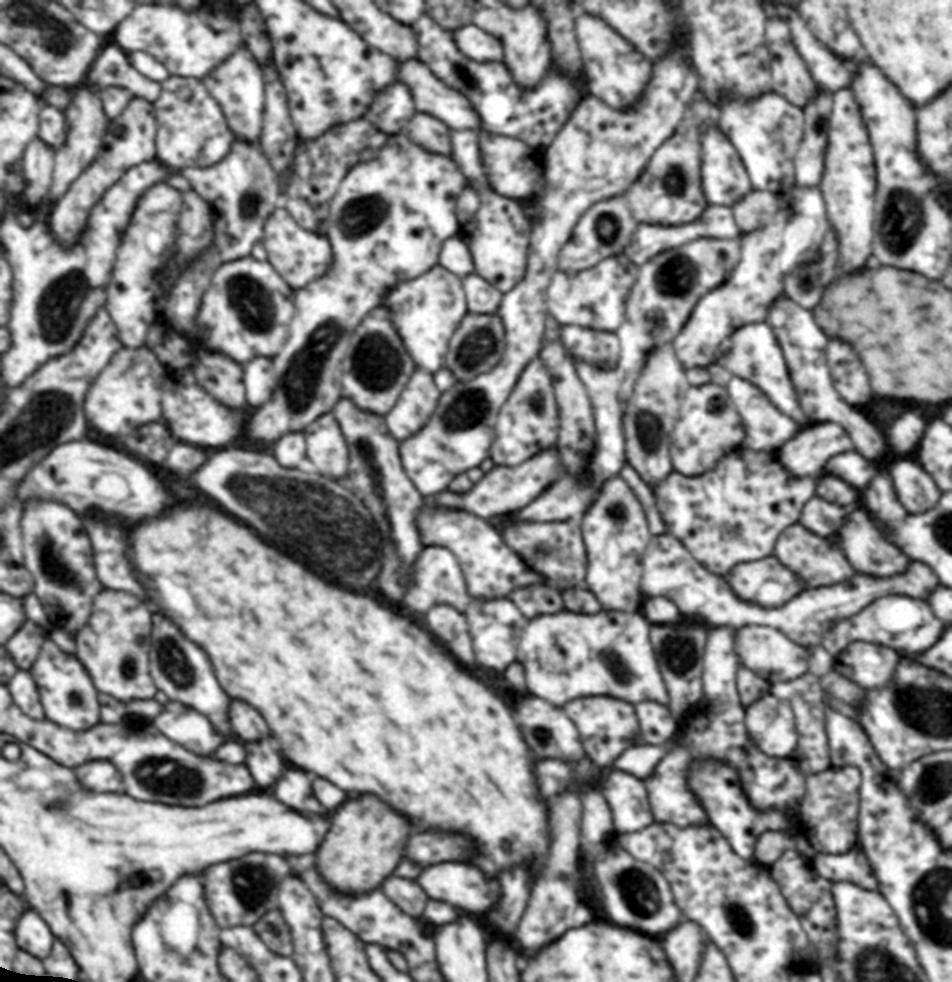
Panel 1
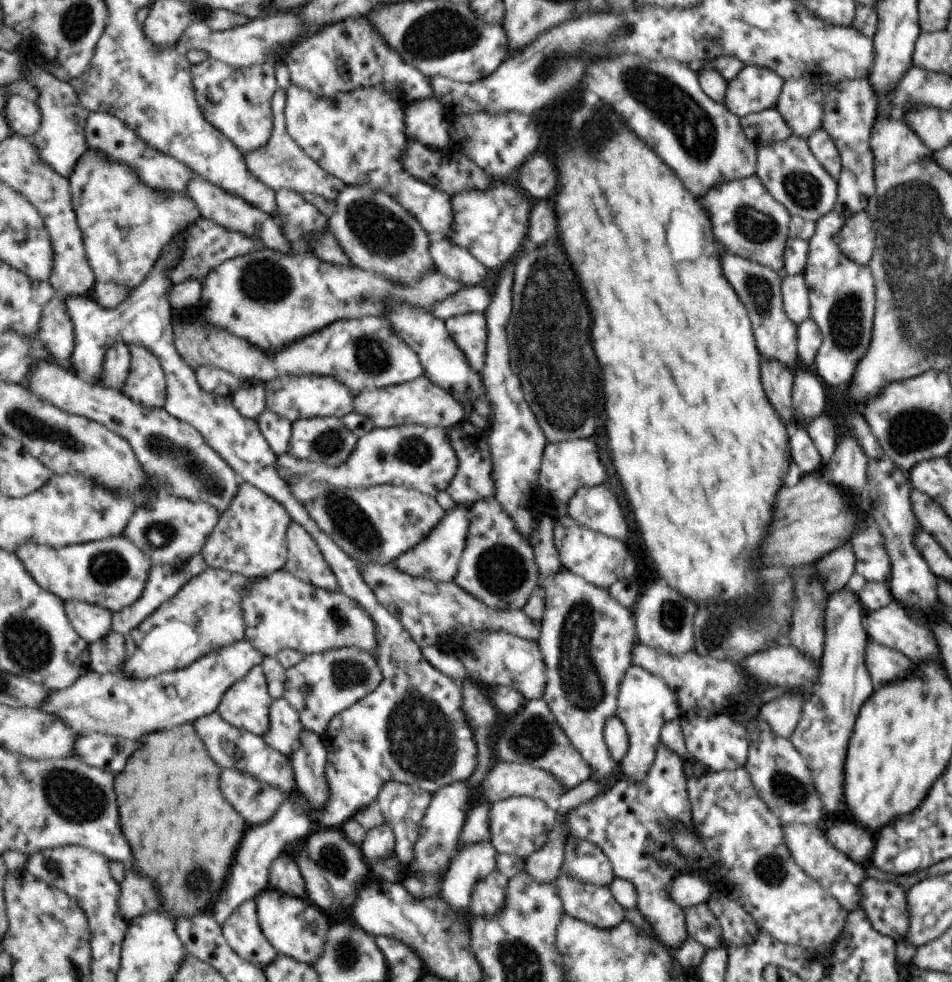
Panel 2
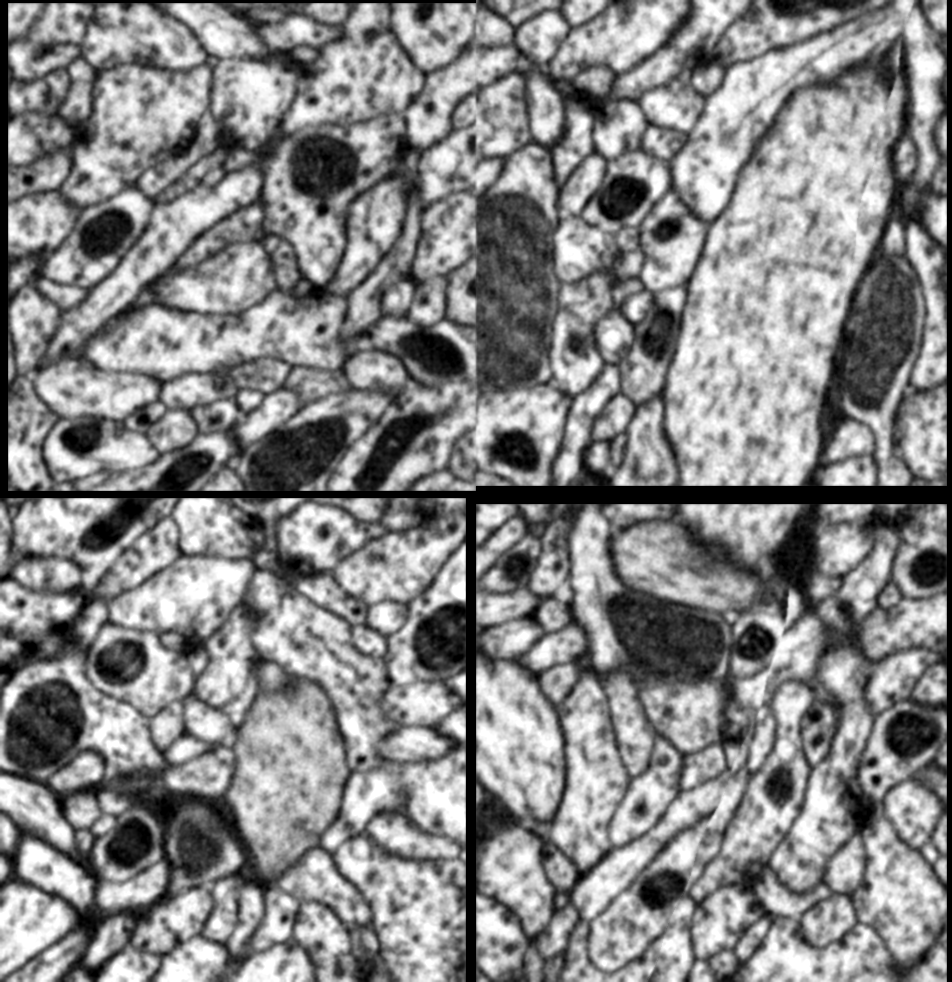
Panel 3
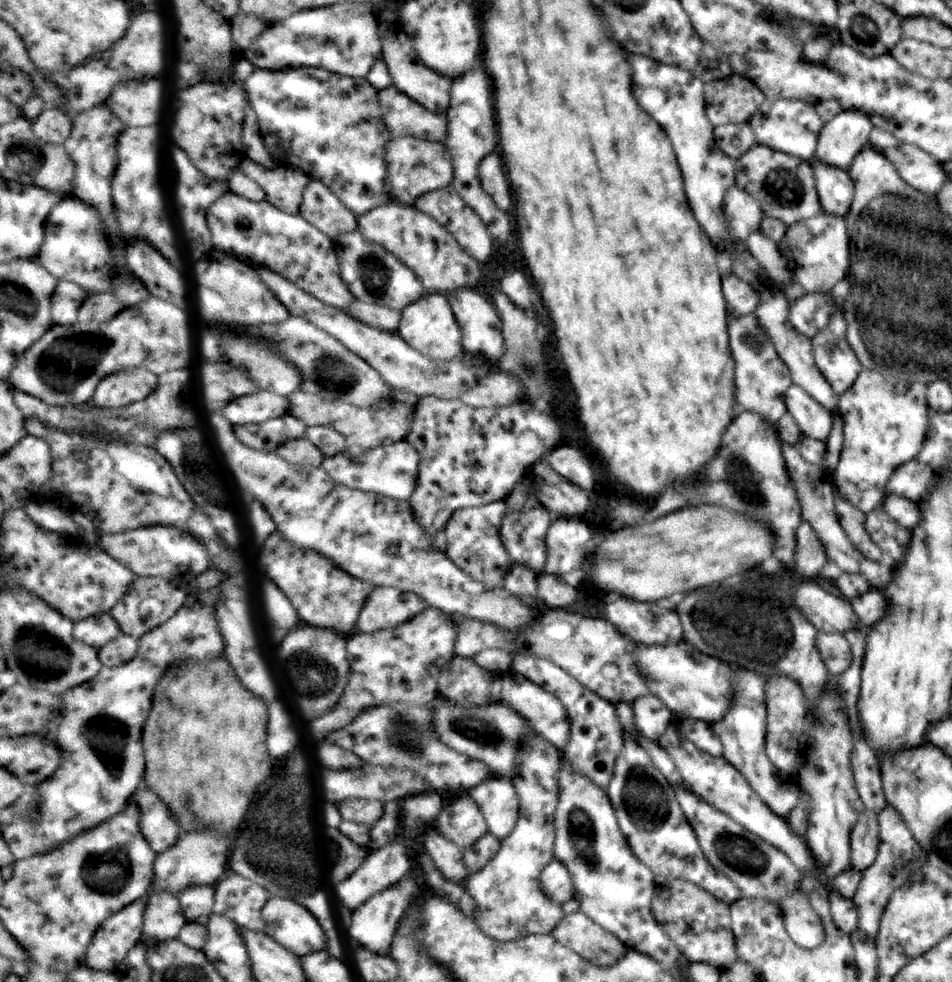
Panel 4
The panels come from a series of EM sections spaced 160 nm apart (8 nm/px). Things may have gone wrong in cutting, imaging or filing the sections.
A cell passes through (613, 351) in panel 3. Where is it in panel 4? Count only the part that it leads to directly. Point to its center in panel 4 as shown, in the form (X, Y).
(809, 314)

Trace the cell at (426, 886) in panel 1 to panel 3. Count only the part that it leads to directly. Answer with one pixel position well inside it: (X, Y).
(597, 780)

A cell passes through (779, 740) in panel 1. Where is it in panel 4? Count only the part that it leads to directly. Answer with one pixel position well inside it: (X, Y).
(555, 882)

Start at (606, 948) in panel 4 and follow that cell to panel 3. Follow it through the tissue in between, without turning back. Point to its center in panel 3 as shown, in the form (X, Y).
(834, 915)

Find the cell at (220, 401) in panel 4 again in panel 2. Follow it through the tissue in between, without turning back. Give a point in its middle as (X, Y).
(212, 380)

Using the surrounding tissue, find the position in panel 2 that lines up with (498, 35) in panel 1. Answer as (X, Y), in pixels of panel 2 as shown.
(40, 354)

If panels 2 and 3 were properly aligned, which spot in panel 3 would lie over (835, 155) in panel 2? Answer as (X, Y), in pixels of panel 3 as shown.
(582, 165)

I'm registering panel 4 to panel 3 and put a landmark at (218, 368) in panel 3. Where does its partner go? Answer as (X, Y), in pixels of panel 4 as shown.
(249, 384)

